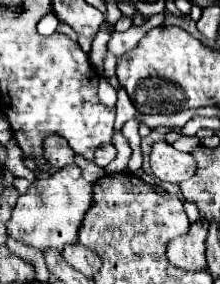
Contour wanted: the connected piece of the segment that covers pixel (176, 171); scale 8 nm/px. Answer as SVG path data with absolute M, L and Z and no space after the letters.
M157 141L149 157L155 177L167 183L181 183L185 179L191 179L197 169L197 161L191 153L181 153L167 141Z

